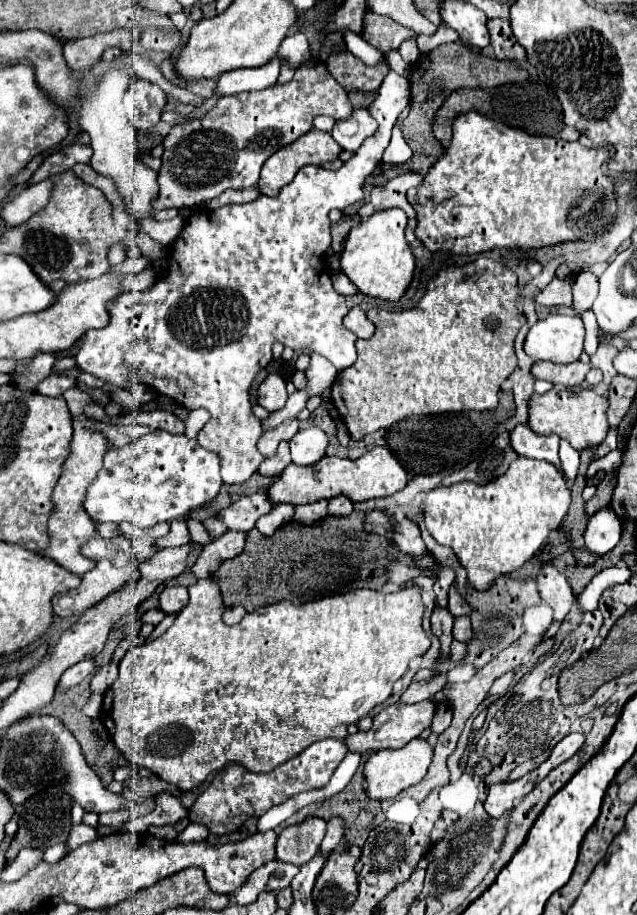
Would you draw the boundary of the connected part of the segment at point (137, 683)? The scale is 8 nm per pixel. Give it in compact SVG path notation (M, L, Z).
M212 578L198 580L188 588L190 602L182 612L178 612L176 622L156 640L148 644L134 646L120 662L120 674L116 678L116 684L112 684L104 694L104 714L100 714L100 720L104 720L104 726L110 732L112 742L118 750L124 752L124 756L142 768L152 770L160 780L176 784L180 790L192 790L202 785L208 776L221 771L228 762L240 762L250 772L272 772L276 766L284 764L286 760L298 756L302 750L306 750L310 744L324 740L324 738L342 738L346 736L346 728L350 724L356 724L360 718L364 718L374 706L382 704L392 694L392 684L404 676L408 670L408 662L414 656L422 656L430 648L430 638L422 630L422 616L424 616L424 604L420 598L418 586L402 588L394 594L380 594L376 590L352 590L346 594L336 594L328 598L320 598L306 604L292 604L288 600L278 602L274 606L258 608L242 618L242 622L234 626L226 626L222 622L222 596L218 590L218 584Z

